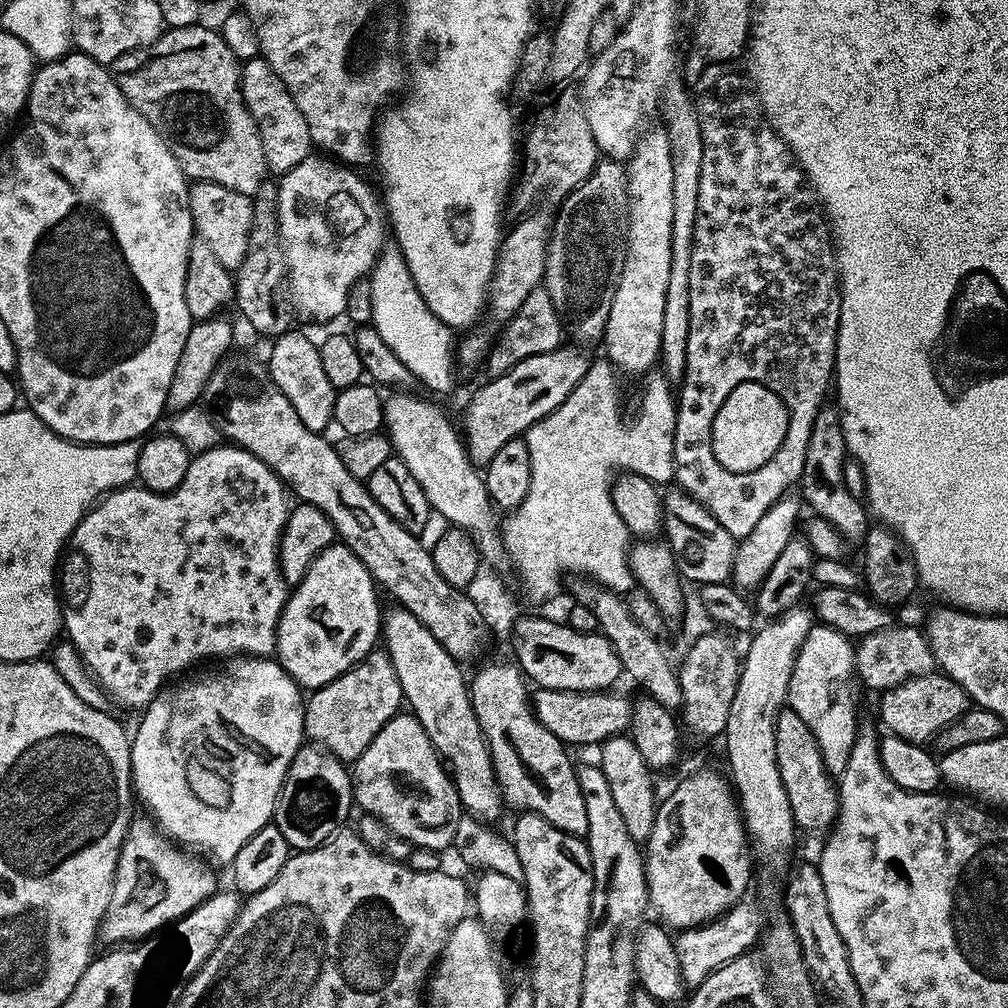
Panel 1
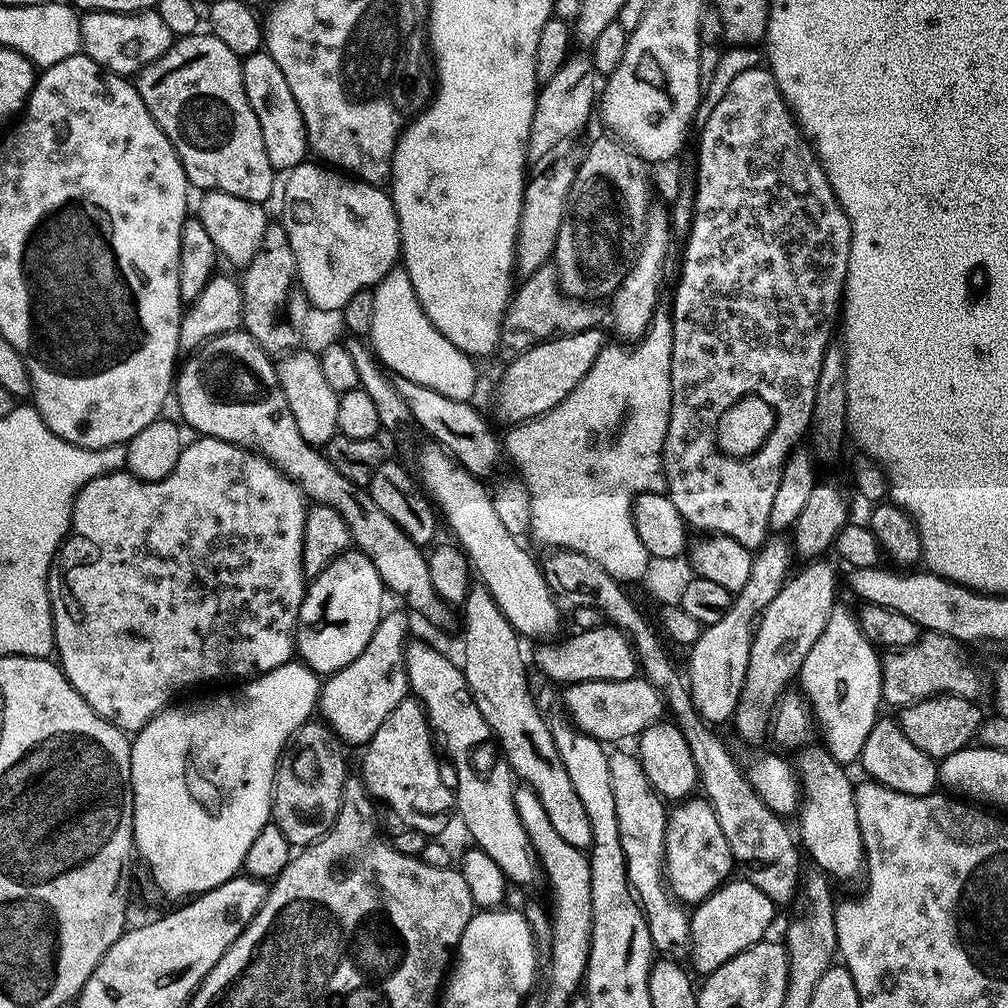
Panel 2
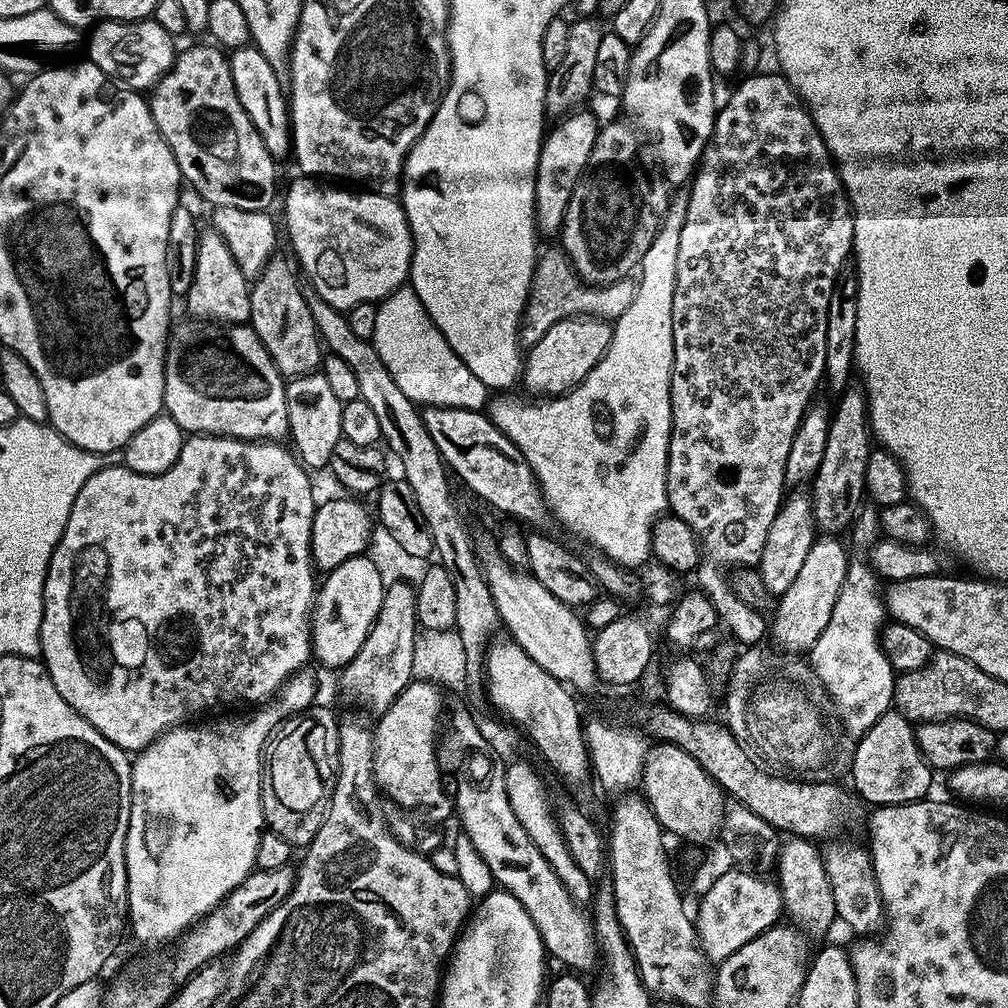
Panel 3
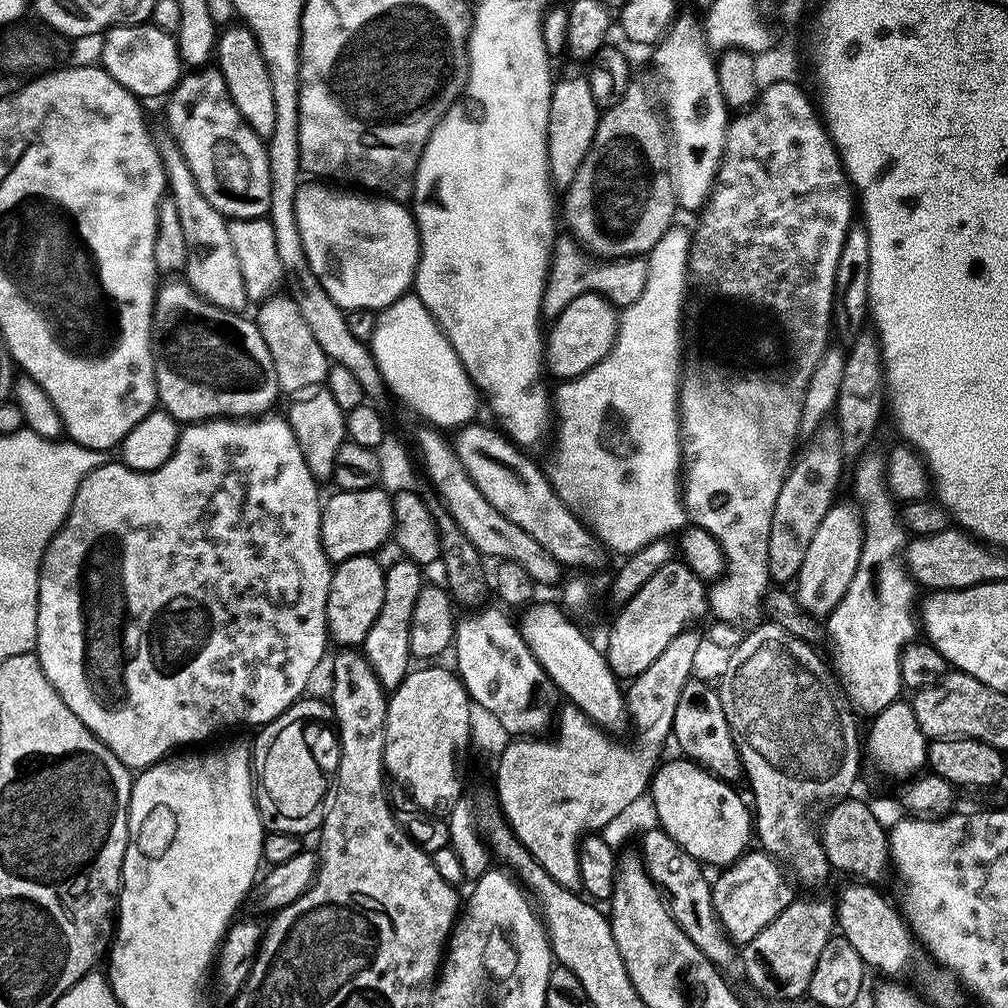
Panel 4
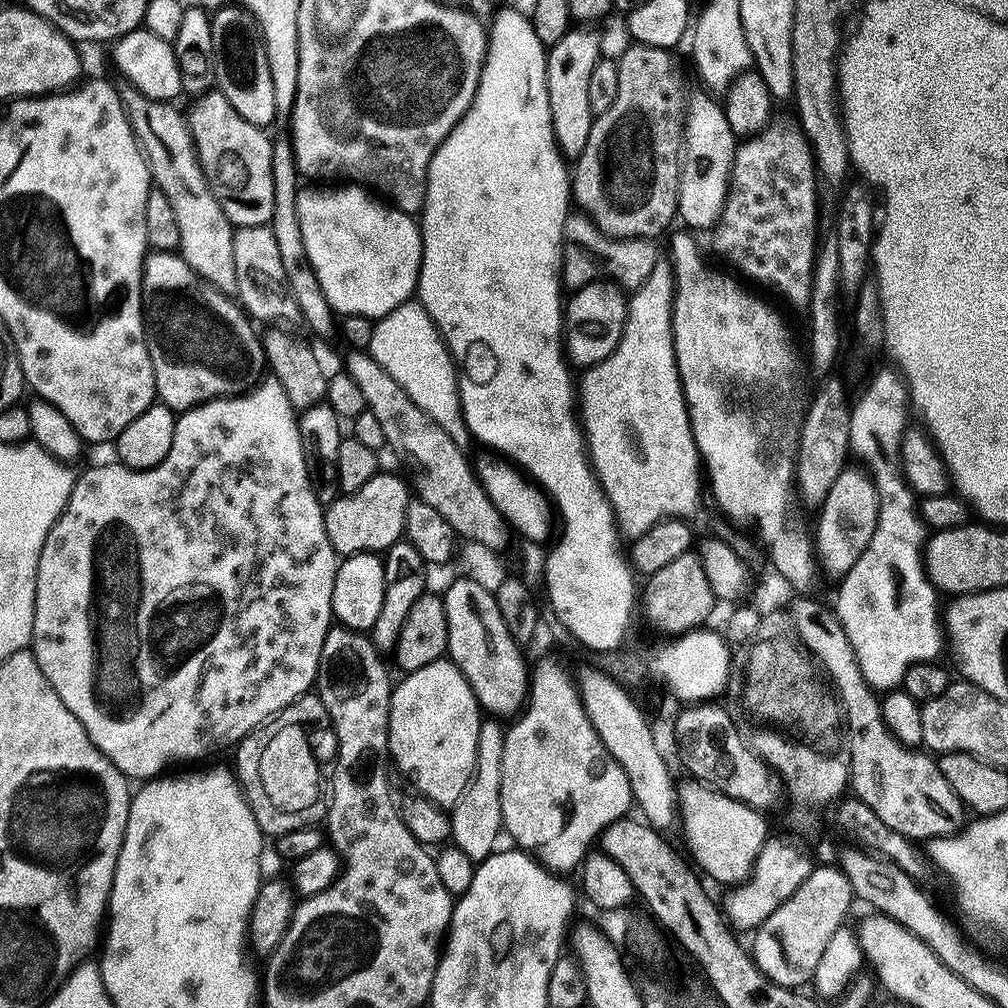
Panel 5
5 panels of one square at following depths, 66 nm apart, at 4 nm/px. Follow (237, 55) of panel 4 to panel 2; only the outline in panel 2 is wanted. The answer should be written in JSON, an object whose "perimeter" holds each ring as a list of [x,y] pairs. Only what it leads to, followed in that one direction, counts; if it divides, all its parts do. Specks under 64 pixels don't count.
{"perimeter":[[[261,50],[247,57],[243,65],[248,104],[254,110],[254,114],[258,114],[262,138],[266,142],[266,154],[277,173],[291,174],[310,156],[306,122],[294,98],[294,90],[290,90],[290,83],[287,82],[285,74],[282,74],[282,70],[267,51]]]}

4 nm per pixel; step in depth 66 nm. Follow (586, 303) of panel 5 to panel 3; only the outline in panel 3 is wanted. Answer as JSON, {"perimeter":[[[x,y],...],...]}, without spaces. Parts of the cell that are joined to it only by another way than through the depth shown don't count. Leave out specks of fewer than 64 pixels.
{"perimeter":[[[576,316],[572,320],[558,322],[558,326],[554,326],[554,330],[546,334],[546,338],[542,338],[542,342],[531,345],[524,362],[522,388],[525,388],[532,398],[555,398],[573,392],[591,374],[594,366],[602,362],[606,350],[610,350],[613,331],[613,325],[609,321],[599,320],[596,316]]]}

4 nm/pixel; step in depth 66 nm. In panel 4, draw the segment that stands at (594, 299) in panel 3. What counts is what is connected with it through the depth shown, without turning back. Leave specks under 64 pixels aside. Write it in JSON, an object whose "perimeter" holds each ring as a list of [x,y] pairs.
{"perimeter":[[[560,234],[552,248],[552,265],[548,271],[548,285],[544,291],[544,314],[549,321],[555,322],[570,306],[586,294],[593,292],[605,296],[617,309],[634,306],[646,291],[648,261],[644,258],[630,260],[610,260],[601,262],[583,248],[571,234]]]}

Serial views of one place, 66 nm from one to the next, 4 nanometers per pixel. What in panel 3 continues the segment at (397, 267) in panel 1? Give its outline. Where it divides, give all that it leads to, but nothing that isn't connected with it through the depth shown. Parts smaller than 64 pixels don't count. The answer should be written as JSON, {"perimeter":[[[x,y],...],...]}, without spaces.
{"perimeter":[[[410,286],[399,288],[393,296],[383,301],[377,314],[377,332],[374,339],[378,354],[398,382],[402,394],[417,406],[429,408],[457,408],[462,411],[483,413],[487,409],[490,390],[454,354],[438,326],[430,318],[426,306]]]}

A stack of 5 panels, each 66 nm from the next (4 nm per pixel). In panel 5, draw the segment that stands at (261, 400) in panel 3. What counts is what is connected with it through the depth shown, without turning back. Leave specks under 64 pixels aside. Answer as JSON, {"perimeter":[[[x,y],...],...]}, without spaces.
{"perimeter":[[[155,251],[145,260],[144,290],[145,295],[150,298],[168,294],[176,296],[172,304],[154,302],[156,312],[145,313],[145,336],[148,339],[148,353],[154,366],[156,395],[172,412],[183,414],[212,400],[245,395],[261,383],[265,375],[263,372],[267,369],[263,339],[257,334],[253,321],[235,299],[201,280],[177,253],[168,252]]]}

